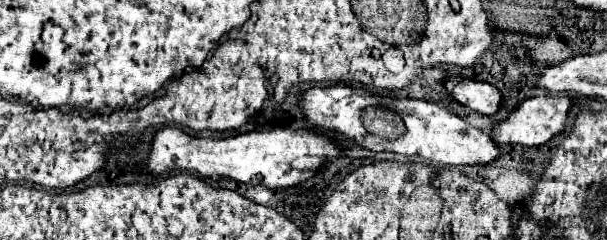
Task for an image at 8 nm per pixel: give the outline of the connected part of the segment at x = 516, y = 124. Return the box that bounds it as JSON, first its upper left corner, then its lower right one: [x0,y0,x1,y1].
[493,97,573,147]

